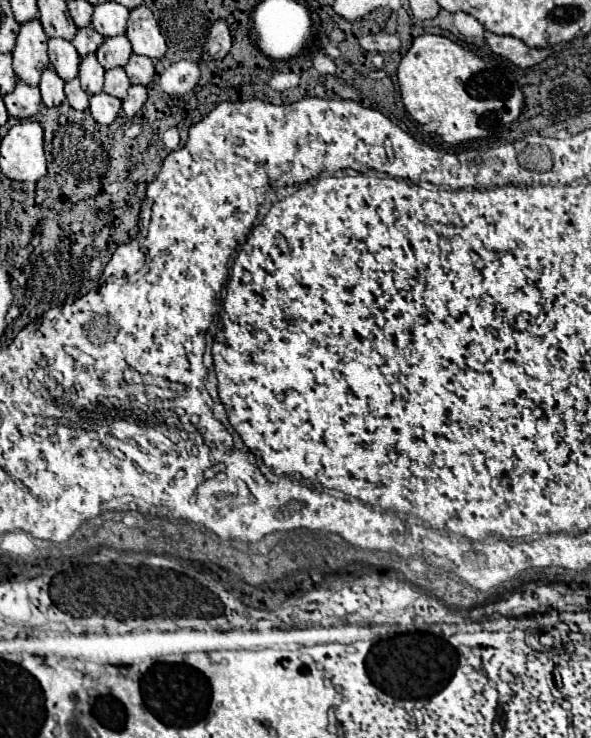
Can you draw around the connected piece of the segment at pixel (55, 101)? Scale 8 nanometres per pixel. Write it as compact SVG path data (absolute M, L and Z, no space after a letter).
M47 68L41 74L41 82L39 82L39 90L41 90L41 100L45 106L59 106L65 100L65 92L63 92L63 80L57 76L55 70Z

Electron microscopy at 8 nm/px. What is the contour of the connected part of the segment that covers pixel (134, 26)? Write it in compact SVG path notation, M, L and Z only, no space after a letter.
M147 6L131 10L125 34L133 46L133 54L143 54L151 60L159 60L167 52L165 38L161 36L157 20Z

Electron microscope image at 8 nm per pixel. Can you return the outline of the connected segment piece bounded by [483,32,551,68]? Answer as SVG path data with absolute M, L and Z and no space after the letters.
M485 32L483 38L485 38L485 42L493 54L511 60L519 68L529 68L533 64L539 64L541 60L545 60L551 54L549 48L547 50L535 50L535 48L525 46L521 40L517 40L513 36L497 36L497 34Z

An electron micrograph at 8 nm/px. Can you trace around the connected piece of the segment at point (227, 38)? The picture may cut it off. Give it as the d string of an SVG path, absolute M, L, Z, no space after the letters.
M217 20L211 28L211 34L207 38L207 44L203 48L213 58L213 60L221 60L227 56L229 48L231 48L231 34L229 34L229 26L225 24L225 20Z

